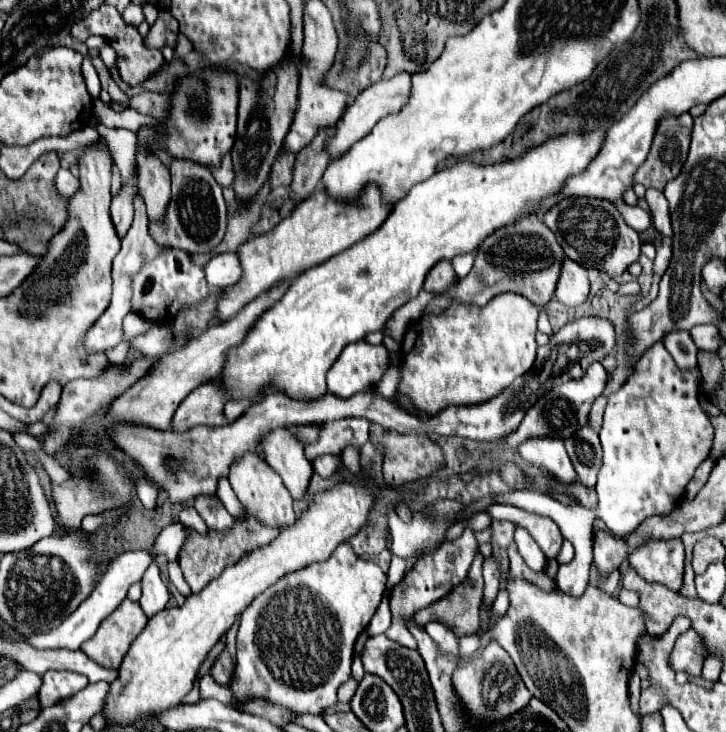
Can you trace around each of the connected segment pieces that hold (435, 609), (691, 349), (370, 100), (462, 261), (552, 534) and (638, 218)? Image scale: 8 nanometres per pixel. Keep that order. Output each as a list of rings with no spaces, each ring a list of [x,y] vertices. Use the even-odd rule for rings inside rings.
[[[478,553],[468,577],[448,597],[420,609],[414,621],[424,627],[428,621],[450,625],[460,635],[472,635],[478,629],[478,607],[482,599],[482,555]]]
[[[670,331],[664,335],[662,343],[676,361],[680,369],[694,369],[696,367],[696,353],[698,349],[692,345],[688,331]]]
[[[402,71],[402,73],[398,73],[398,75],[392,77],[392,79],[382,79],[382,81],[374,83],[374,85],[370,85],[368,89],[364,89],[364,91],[352,101],[352,105],[348,105],[344,117],[338,121],[338,125],[336,125],[336,135],[332,137],[332,141],[330,141],[330,145],[328,145],[328,147],[330,147],[330,155],[332,155],[332,157],[340,157],[340,155],[346,153],[356,141],[360,141],[366,133],[370,133],[372,127],[374,127],[380,119],[398,113],[398,111],[408,103],[408,99],[410,99],[410,87],[412,87],[410,77],[412,77],[412,73]]]
[[[468,253],[468,255],[460,255],[460,257],[454,257],[452,265],[454,265],[454,271],[456,271],[458,279],[466,277],[466,273],[472,269],[472,261],[474,261],[474,255],[476,255],[476,253]]]
[[[492,505],[486,509],[494,519],[506,519],[512,521],[516,525],[522,525],[530,531],[530,535],[534,535],[536,543],[542,547],[542,551],[546,553],[548,559],[556,559],[562,547],[562,533],[558,529],[558,525],[550,519],[550,517],[540,517],[536,513],[512,507],[512,505]]]
[[[612,201],[612,203],[614,203],[616,209],[620,211],[624,223],[626,223],[628,227],[636,229],[638,233],[642,233],[642,231],[646,231],[646,229],[650,227],[650,213],[644,211],[642,207],[638,207],[638,205],[632,207],[632,205],[624,203],[624,201]]]

